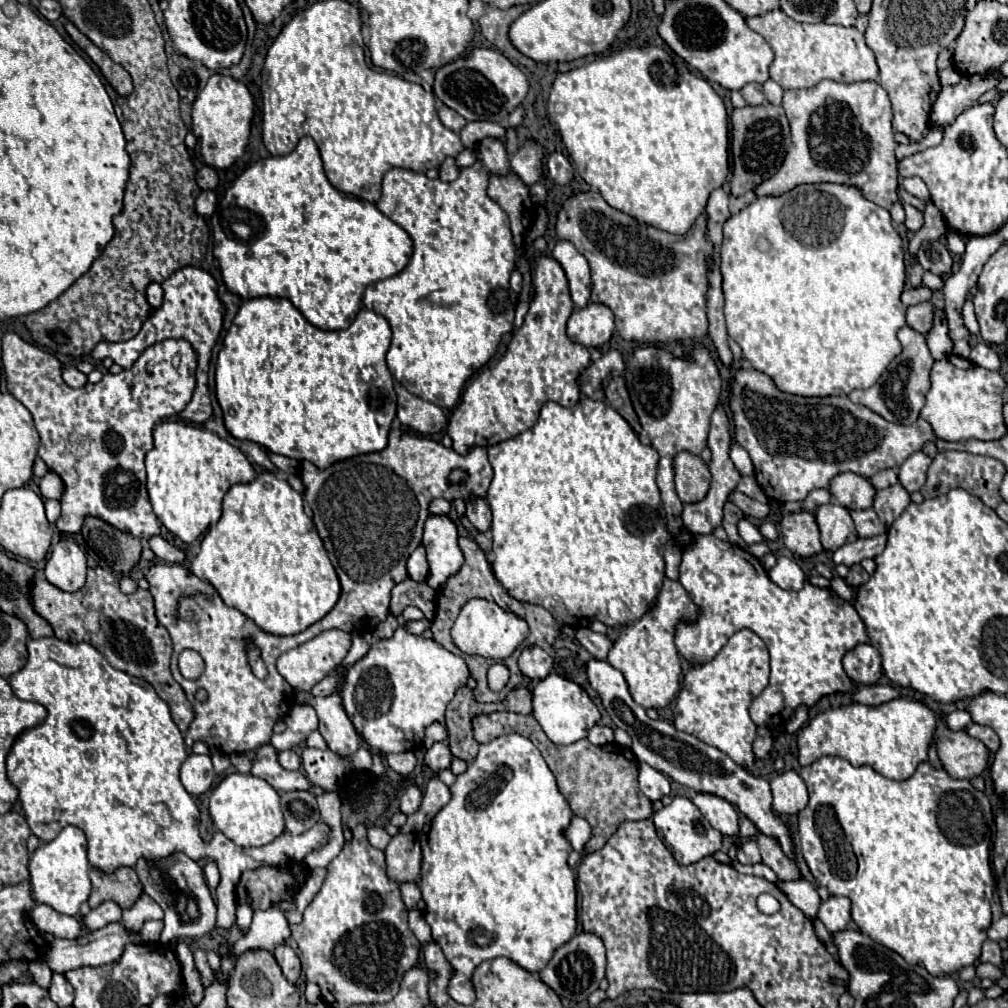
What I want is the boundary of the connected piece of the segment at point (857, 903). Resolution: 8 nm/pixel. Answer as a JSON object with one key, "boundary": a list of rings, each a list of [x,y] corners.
{"boundary":[[[823,756],[817,762],[801,768],[799,776],[803,778],[809,790],[809,804],[805,810],[799,812],[799,834],[801,834],[803,856],[811,868],[811,874],[817,878],[819,884],[827,886],[831,894],[847,896],[853,902],[851,914],[855,914],[855,924],[859,926],[859,930],[867,934],[871,940],[877,940],[877,944],[883,944],[885,948],[903,956],[905,962],[921,964],[933,976],[955,974],[961,968],[975,964],[981,954],[981,944],[987,940],[987,930],[991,926],[991,892],[987,890],[995,886],[995,876],[989,864],[989,844],[993,834],[989,826],[989,820],[993,820],[989,798],[977,788],[973,788],[969,780],[955,780],[943,768],[935,768],[929,762],[921,762],[917,772],[909,780],[897,782],[881,776],[871,766],[853,766],[839,756]]]}

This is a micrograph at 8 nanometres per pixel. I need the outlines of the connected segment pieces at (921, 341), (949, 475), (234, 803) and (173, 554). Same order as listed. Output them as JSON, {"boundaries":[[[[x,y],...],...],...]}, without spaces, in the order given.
{"boundaries":[[[[903,326],[897,334],[903,352],[893,358],[893,362],[887,366],[887,370],[881,374],[877,384],[873,384],[867,390],[853,390],[849,394],[849,400],[855,404],[867,406],[869,410],[877,412],[885,420],[893,424],[913,424],[919,418],[921,408],[925,406],[925,394],[929,392],[929,372],[933,366],[933,356],[925,344],[925,336],[911,330],[909,326]]],[[[951,450],[939,452],[933,458],[933,464],[929,466],[927,482],[925,482],[925,488],[921,488],[921,494],[925,498],[937,498],[953,488],[965,488],[969,494],[981,498],[989,508],[997,508],[997,504],[1001,502],[999,486],[1001,486],[1003,476],[1005,476],[1005,466],[995,458],[975,456],[969,452],[951,452]]],[[[229,774],[221,780],[221,784],[213,790],[209,798],[209,814],[215,826],[237,846],[265,846],[273,842],[283,830],[283,814],[279,806],[277,790],[265,780],[253,774]]],[[[153,536],[151,540],[149,540],[149,548],[155,552],[155,556],[157,558],[161,558],[161,560],[175,560],[175,562],[179,562],[179,564],[183,564],[185,562],[185,554],[181,552],[181,550],[177,550],[175,546],[171,546],[167,540],[163,540],[161,536]]]]}

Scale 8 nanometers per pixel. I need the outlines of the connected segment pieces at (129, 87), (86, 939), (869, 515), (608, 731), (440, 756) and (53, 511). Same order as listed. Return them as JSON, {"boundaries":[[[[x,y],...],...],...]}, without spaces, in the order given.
{"boundaries":[[[[71,22],[65,24],[67,28],[67,34],[73,38],[73,42],[99,66],[101,74],[107,78],[107,82],[121,94],[121,96],[127,96],[133,92],[133,82],[131,82],[131,76],[129,72],[125,72],[125,68],[121,68],[119,64],[115,64],[101,48],[97,48],[85,34],[81,34],[77,30],[77,26],[73,26]]],[[[147,920],[143,924],[143,928],[141,928],[139,934],[129,934],[127,930],[123,930],[123,926],[119,922],[113,922],[113,924],[107,924],[105,928],[87,932],[85,936],[75,938],[75,940],[55,938],[53,944],[49,946],[49,950],[45,952],[43,960],[49,964],[51,972],[55,972],[55,974],[65,974],[69,970],[77,970],[77,968],[83,968],[83,966],[103,966],[103,964],[115,962],[121,956],[123,948],[129,942],[133,942],[133,944],[139,944],[139,942],[157,942],[161,930],[163,930],[163,922],[161,920]]],[[[873,508],[853,510],[853,512],[851,512],[851,518],[853,518],[855,528],[857,528],[857,534],[859,534],[861,538],[869,538],[869,536],[881,534],[881,532],[885,530],[885,526],[879,522],[877,514],[873,512]]],[[[595,724],[595,726],[589,730],[587,738],[589,738],[595,746],[609,744],[609,742],[613,742],[613,728],[611,728],[611,726],[603,726],[603,724]]],[[[435,742],[427,752],[425,752],[425,762],[427,766],[433,770],[433,772],[439,772],[439,770],[445,770],[449,768],[451,764],[451,750],[447,744],[443,742]]],[[[45,500],[45,512],[51,526],[55,525],[55,520],[59,518],[59,512],[61,512],[59,500]]]]}

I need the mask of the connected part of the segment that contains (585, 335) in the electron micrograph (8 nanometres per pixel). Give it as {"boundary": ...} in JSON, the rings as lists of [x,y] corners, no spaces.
{"boundary":[[[589,302],[585,308],[575,308],[567,322],[567,336],[587,348],[609,342],[613,330],[613,312],[605,304]]]}

